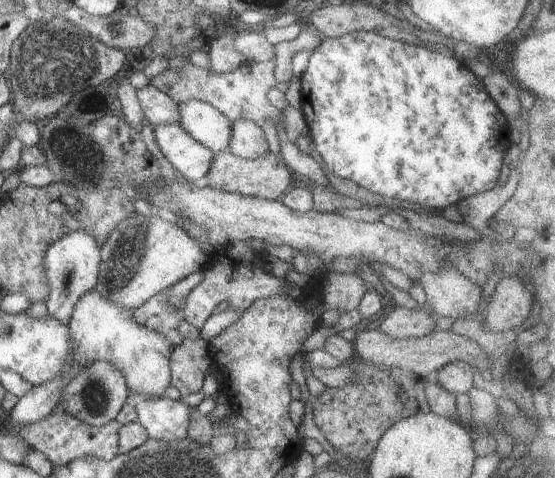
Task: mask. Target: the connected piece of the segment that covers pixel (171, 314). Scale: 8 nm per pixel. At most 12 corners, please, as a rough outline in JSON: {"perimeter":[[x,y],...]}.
{"perimeter":[[167,290],[133,311],[134,321],[164,335],[170,347],[184,337],[187,299],[176,311]]}

